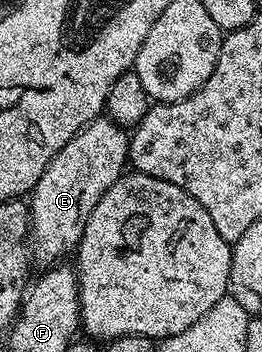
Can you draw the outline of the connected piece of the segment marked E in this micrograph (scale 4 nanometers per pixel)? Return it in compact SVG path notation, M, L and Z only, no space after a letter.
M100 115L89 122L83 130L45 167L41 179L37 179L29 194L31 231L29 252L43 267L50 267L67 259L79 248L79 240L85 231L87 217L93 215L93 207L101 203L101 195L117 183L129 165L129 133L122 125L106 115Z

